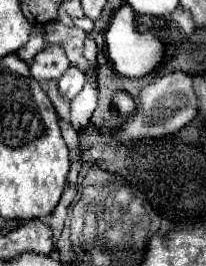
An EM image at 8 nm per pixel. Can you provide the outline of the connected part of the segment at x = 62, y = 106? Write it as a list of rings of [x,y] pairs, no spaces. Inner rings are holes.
[[[47,81],[47,87],[47,95],[54,107],[56,107],[58,115],[60,115],[62,119],[66,119],[66,121],[68,121],[68,119],[70,119],[70,105],[68,105],[68,101],[65,101],[64,97],[58,91],[58,85],[56,85],[56,81]]]

